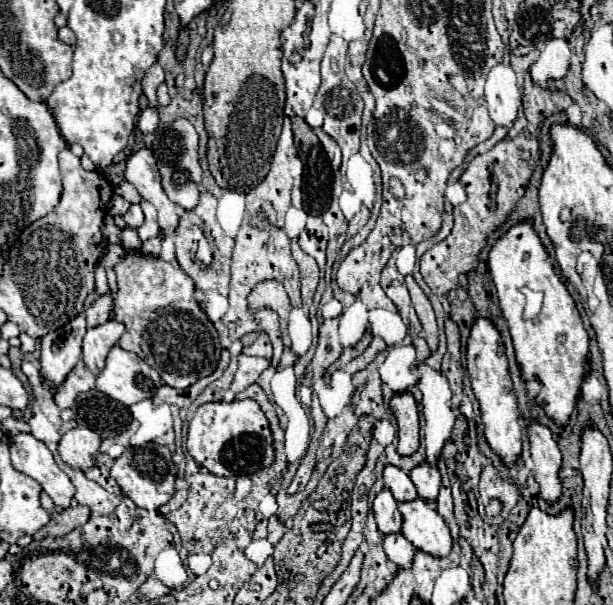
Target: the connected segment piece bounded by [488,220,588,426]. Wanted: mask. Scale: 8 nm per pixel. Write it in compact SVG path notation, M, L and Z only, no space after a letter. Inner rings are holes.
M522 220L514 224L506 234L502 234L490 250L488 264L498 290L500 310L510 328L516 360L522 368L522 378L536 378L542 382L542 392L536 396L536 402L558 426L564 426L574 410L584 376L584 362L588 360L588 334L582 326L582 318L576 310L576 304L566 286L562 284L560 276L548 262L548 252L538 232L534 230L532 220ZM524 286L530 290L544 292L542 312L534 320L522 318Z

